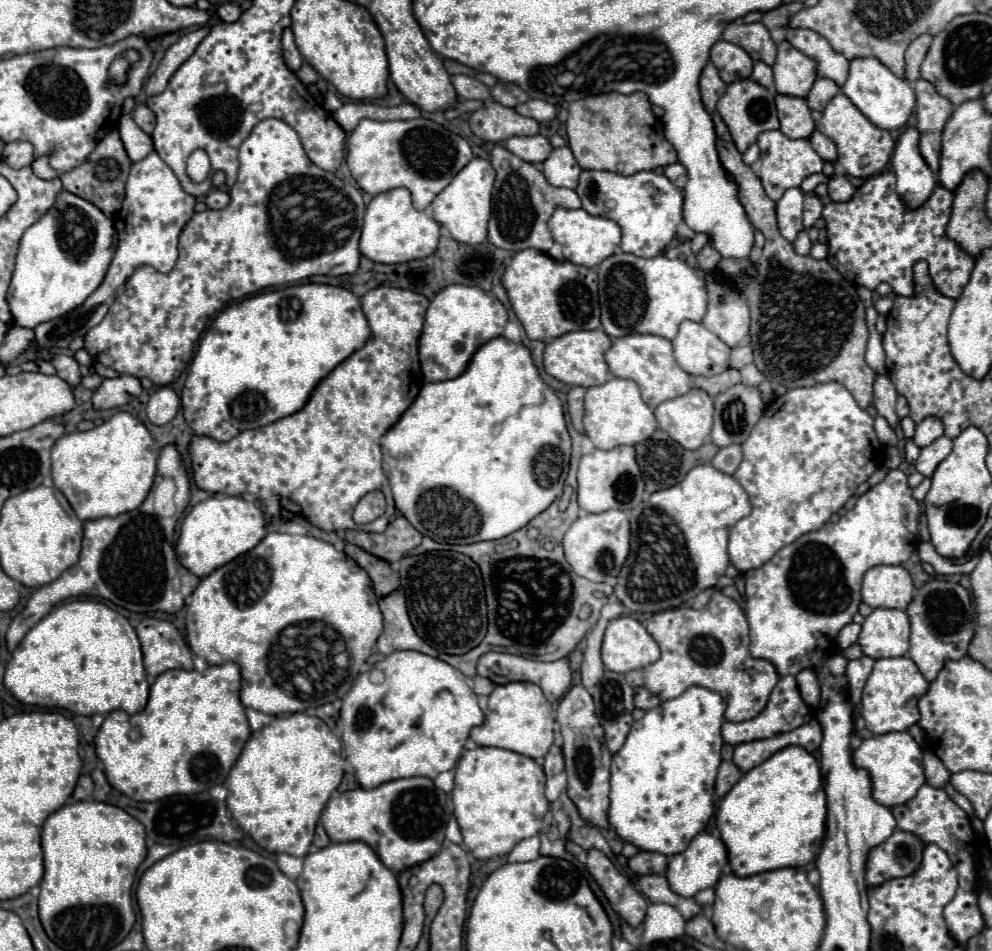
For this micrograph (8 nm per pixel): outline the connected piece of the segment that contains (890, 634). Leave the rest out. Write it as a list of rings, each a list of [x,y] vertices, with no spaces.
[[[876,608],[866,616],[858,644],[874,660],[904,656],[910,646],[910,622],[904,610]]]

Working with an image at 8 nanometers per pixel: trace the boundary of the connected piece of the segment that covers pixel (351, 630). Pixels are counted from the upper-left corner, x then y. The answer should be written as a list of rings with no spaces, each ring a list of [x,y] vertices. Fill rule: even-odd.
[[[268,532],[266,538],[250,552],[234,558],[226,566],[202,578],[186,608],[186,640],[192,652],[204,658],[208,664],[236,662],[242,668],[242,704],[270,716],[294,714],[304,712],[306,708],[322,706],[330,702],[330,688],[338,690],[338,698],[344,698],[358,676],[358,668],[370,656],[370,648],[376,644],[380,634],[382,612],[372,594],[372,582],[368,574],[350,556],[314,536]],[[288,642],[302,642],[302,658],[318,668],[322,680],[314,676],[312,686],[294,684],[294,676],[302,672],[292,664],[292,656],[286,654],[286,648],[290,646]]]

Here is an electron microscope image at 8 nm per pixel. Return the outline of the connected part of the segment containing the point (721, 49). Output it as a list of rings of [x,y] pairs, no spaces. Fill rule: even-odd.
[[[718,40],[710,50],[710,60],[718,68],[720,78],[726,84],[750,78],[752,74],[752,58],[732,42]]]

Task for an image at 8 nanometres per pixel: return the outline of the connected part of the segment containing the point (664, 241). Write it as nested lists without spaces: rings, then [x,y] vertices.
[[[582,170],[576,194],[588,214],[610,218],[622,228],[620,248],[634,256],[658,256],[674,240],[676,228],[682,222],[682,192],[664,174],[638,172],[622,176],[614,172]]]

